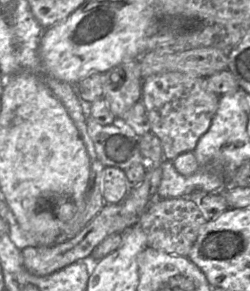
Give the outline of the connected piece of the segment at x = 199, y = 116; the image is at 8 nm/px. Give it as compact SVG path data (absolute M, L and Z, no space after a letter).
M179 72L160 73L143 79L141 101L149 116L151 132L160 139L167 160L192 152L211 125L220 96L206 89L204 79Z

